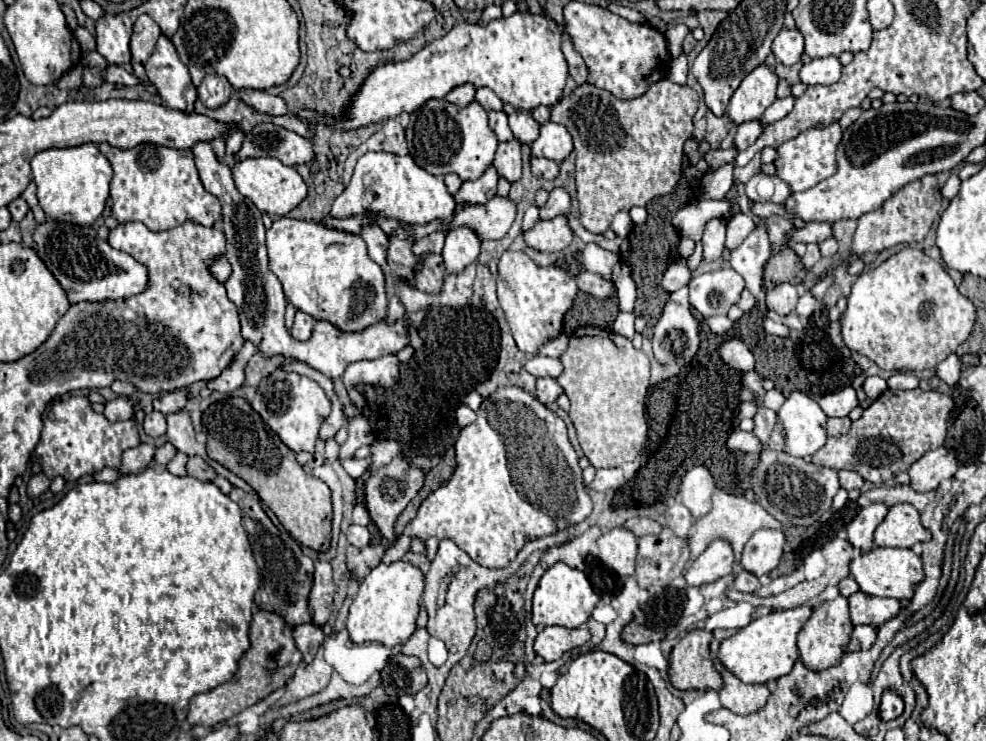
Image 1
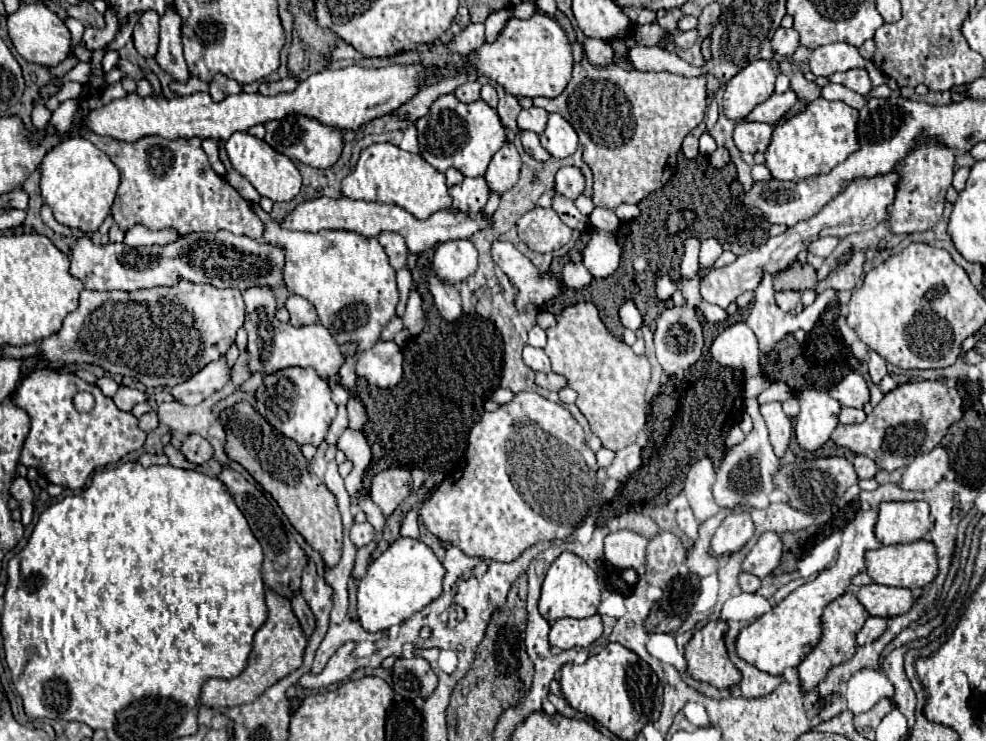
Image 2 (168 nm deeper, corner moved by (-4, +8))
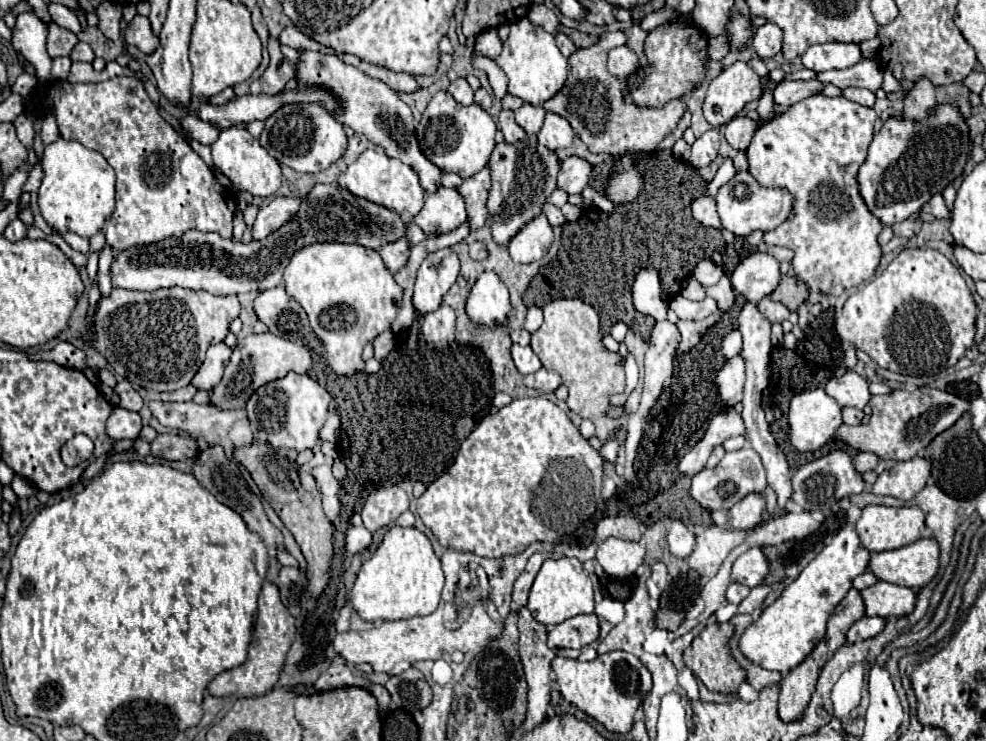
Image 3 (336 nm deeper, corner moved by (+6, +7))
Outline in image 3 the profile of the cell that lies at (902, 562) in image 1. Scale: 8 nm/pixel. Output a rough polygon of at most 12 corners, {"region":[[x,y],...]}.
{"region":[[939,543],[871,555],[879,581],[925,587],[939,571]]}

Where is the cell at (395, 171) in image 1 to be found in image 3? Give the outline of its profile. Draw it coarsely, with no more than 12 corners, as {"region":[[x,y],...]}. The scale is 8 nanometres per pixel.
{"region":[[381,149],[361,153],[339,185],[415,217],[417,173]]}

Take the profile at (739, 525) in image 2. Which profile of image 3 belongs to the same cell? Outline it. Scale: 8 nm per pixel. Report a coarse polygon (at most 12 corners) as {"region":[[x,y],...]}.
{"region":[[751,493],[733,505],[731,527],[751,529],[765,515],[765,495]]}

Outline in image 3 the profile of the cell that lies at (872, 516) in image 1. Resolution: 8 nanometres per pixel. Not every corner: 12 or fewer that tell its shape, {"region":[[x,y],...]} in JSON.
{"region":[[843,527],[739,639],[787,675],[825,637],[869,551]]}

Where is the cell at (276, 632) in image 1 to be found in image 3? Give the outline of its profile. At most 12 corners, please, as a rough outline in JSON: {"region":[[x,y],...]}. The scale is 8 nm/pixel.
{"region":[[265,581],[249,659],[219,673],[215,697],[271,691],[297,633]]}

